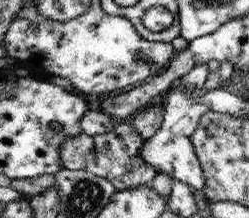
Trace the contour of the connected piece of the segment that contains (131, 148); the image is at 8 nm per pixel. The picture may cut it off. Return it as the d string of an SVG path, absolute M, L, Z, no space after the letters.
M130 119L117 123L109 133L91 136L82 131L77 137L65 137L63 142L60 154L64 168L85 170L99 177L105 177L115 185L117 191L151 184L159 171L153 164L149 164L144 157L141 157L141 151L146 142L139 136L137 129L133 128Z

